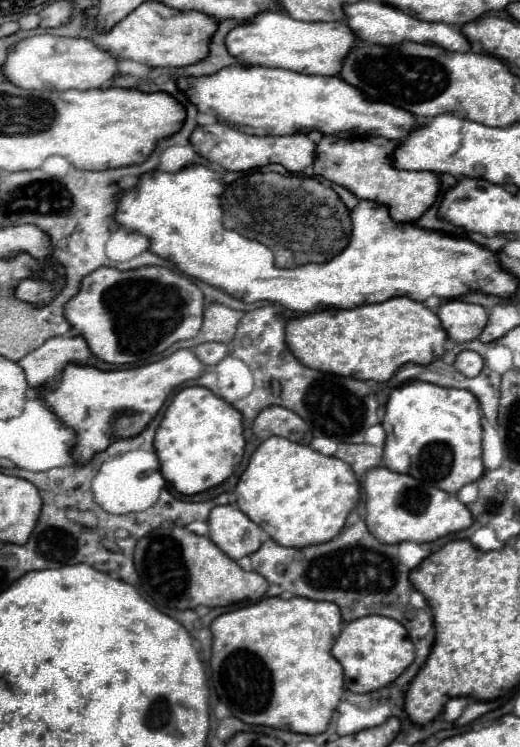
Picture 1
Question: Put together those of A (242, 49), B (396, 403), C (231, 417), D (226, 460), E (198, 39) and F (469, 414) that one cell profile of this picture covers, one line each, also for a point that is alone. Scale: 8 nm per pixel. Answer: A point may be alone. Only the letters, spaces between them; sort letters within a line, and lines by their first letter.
A
B F
C D
E

